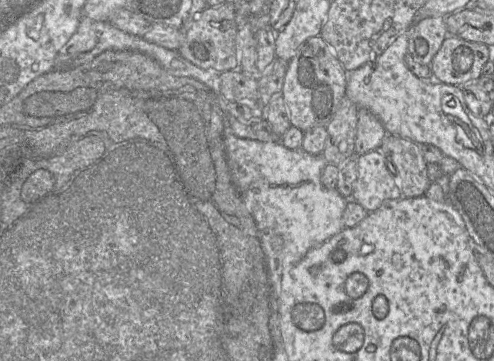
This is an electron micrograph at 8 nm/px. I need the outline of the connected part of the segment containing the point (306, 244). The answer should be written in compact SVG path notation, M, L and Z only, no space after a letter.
M222 99L222 110L226 113L224 140L227 162L232 182L257 227L270 285L274 289L274 310L283 275L310 249L344 228L342 215L347 199L336 189L327 189L322 185L321 173L327 164L322 153L312 155L301 147L291 150L281 141L261 142L237 137L229 123L227 102L230 101Z

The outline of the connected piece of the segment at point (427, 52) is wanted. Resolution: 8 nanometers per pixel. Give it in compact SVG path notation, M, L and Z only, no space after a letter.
M429 17L410 27L408 53L419 64L430 66L447 37L445 17Z

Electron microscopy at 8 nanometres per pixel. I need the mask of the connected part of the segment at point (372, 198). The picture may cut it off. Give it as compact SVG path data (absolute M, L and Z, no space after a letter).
M379 150L355 157L358 173L352 200L371 212L389 201L402 197L399 183L390 172L386 159Z

